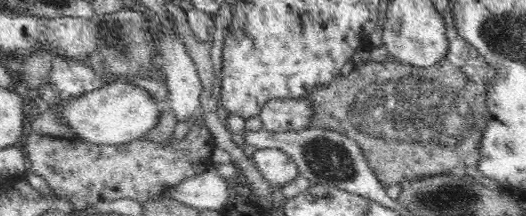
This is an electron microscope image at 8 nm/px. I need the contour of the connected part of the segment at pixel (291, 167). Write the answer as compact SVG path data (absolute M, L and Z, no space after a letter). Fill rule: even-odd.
M258 148L250 159L256 163L257 169L273 186L284 187L300 174L295 161L276 148Z

